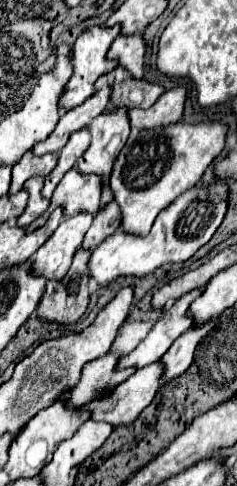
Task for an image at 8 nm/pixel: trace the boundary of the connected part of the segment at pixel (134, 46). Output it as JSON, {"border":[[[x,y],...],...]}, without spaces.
{"border":[[[141,34],[117,36],[107,52],[107,58],[117,60],[117,66],[123,66],[133,78],[143,78],[143,54],[145,40]]]}

